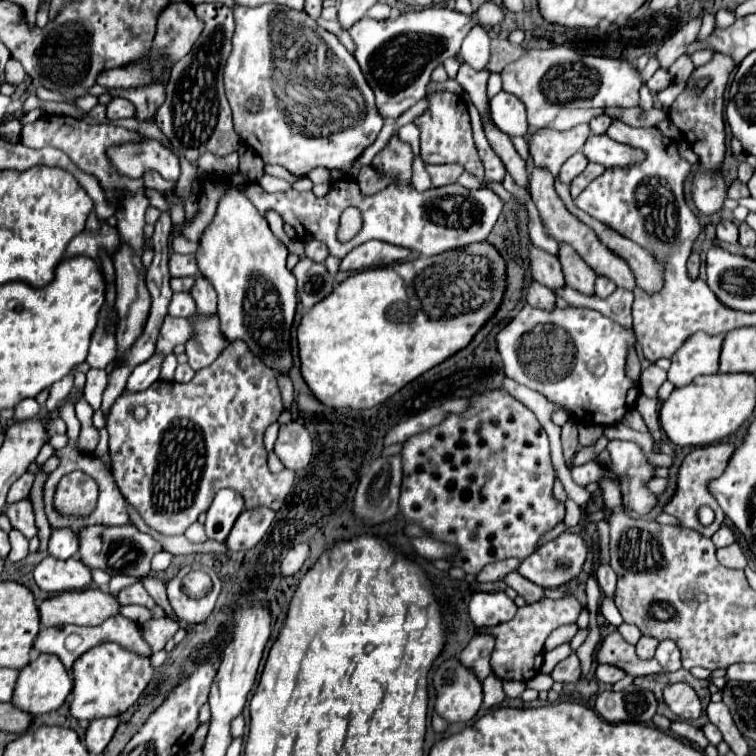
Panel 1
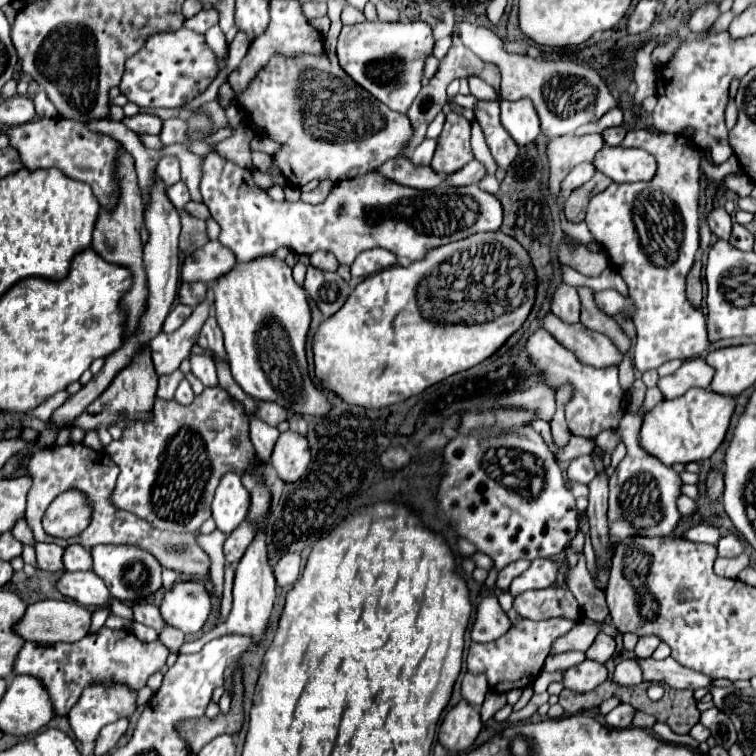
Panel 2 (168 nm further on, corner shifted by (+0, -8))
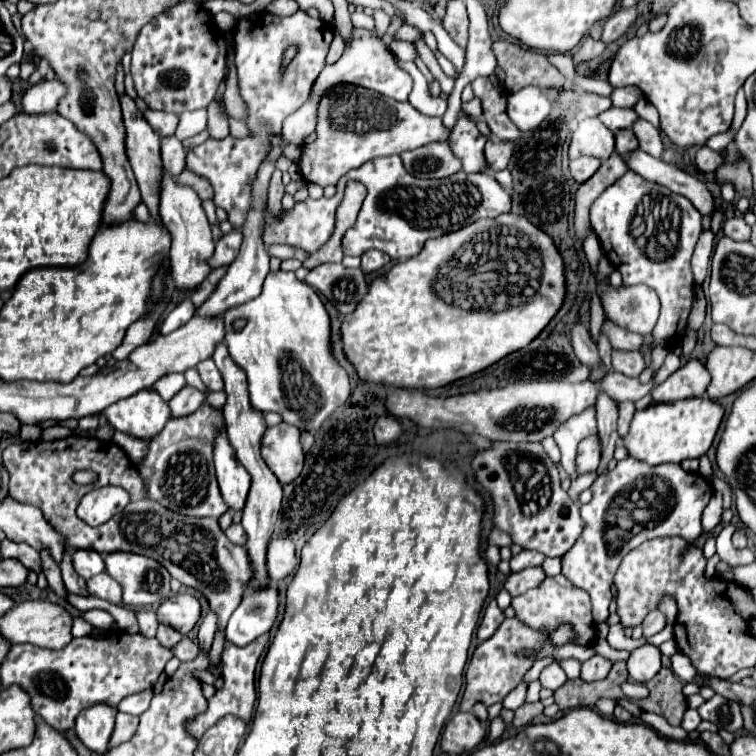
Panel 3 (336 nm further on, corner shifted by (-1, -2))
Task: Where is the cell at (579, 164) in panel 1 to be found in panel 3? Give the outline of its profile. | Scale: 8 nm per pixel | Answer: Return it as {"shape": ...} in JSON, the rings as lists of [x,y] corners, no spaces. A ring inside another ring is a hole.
{"shape":[[[580,156],[576,160],[570,162],[570,172],[572,176],[576,178],[576,182],[586,182],[588,178],[592,178],[592,174],[600,168],[600,160],[598,158],[592,158],[592,156]]]}

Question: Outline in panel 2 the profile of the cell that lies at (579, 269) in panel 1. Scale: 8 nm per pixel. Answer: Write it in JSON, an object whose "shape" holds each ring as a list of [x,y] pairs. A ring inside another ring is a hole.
{"shape":[[[579,286],[577,294],[581,296],[581,322],[589,330],[595,330],[595,332],[609,336],[621,352],[627,352],[629,346],[631,346],[631,340],[623,334],[623,330],[613,322],[611,316],[601,312],[601,308],[597,308],[597,304],[593,300],[593,290]]]}

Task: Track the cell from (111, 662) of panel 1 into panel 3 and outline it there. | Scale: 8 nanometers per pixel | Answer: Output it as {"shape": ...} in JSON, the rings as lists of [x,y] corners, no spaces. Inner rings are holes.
{"shape":[[[96,704],[92,708],[86,708],[78,716],[74,730],[90,752],[96,752],[96,754],[108,752],[108,742],[110,742],[110,734],[114,732],[116,712],[118,710],[112,706]]]}

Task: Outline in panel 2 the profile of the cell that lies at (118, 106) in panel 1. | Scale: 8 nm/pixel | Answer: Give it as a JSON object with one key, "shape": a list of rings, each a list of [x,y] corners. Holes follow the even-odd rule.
{"shape":[[[139,112],[135,116],[127,116],[127,118],[123,118],[123,124],[137,134],[159,134],[161,132],[161,120],[151,114]]]}

